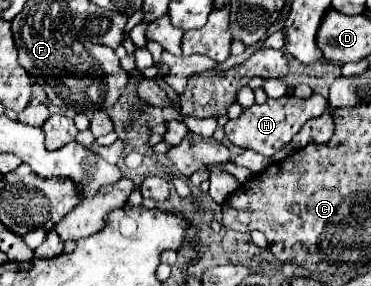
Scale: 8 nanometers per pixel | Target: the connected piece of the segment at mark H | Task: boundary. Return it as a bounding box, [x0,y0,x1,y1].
[225,95,329,157]

